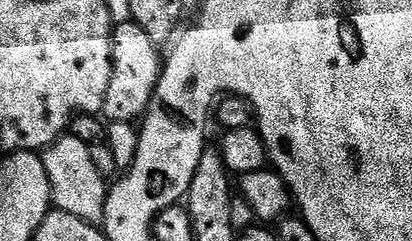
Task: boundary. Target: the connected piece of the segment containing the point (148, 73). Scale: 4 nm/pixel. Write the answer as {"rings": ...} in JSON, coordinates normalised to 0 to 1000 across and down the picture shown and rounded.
{"rings":[[[308,83],[274,112],[274,311],[269,320],[269,361],[260,369],[260,411],[250,456],[250,485],[257,506],[308,502],[316,510],[330,506],[335,490],[350,473],[362,448],[369,419],[376,415],[381,349],[391,328],[396,290],[396,220],[386,207],[383,174],[367,162],[367,145],[337,112],[337,95],[328,83]]]}

